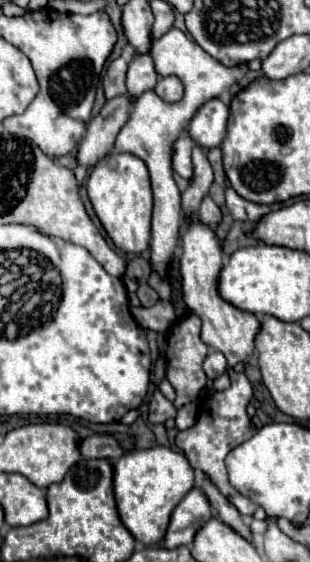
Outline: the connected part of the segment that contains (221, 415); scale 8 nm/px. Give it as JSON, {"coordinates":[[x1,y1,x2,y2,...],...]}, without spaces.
{"coordinates":[[229,369,229,379,231,379,229,389,217,391,215,395,211,395,205,401,197,423,193,427,185,429,185,431,179,431,175,443,185,453,185,457,189,459,189,463,191,463,193,469,201,469,201,471,207,471,207,475,211,475,211,481,239,509,239,513,253,515,255,509,257,509,257,505,251,503,251,499,243,497,239,491,235,491,231,487,231,483,227,479,227,467,225,467,227,453,231,449,235,449,237,445,245,443,247,439,251,439,257,433,257,429,251,425,251,419,245,413,247,403,249,403,251,395,253,395,253,387,251,387,251,383,247,381,247,377,243,373,237,373,233,369]]}

